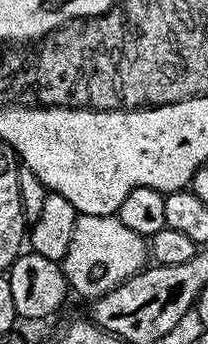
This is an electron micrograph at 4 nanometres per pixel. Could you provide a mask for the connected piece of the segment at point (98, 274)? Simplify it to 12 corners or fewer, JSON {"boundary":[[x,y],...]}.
{"boundary":[[79,215],[62,261],[94,301],[143,270],[149,243],[115,215]]}

